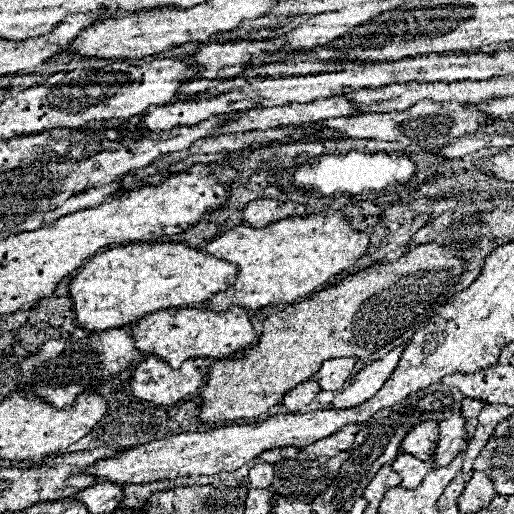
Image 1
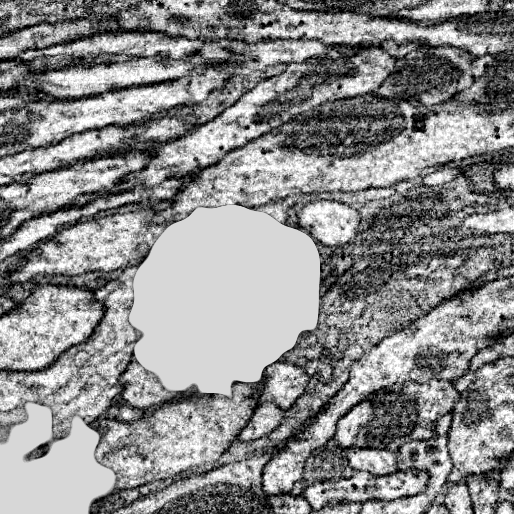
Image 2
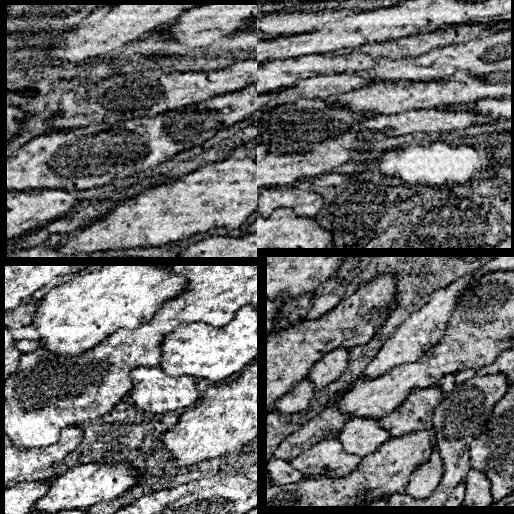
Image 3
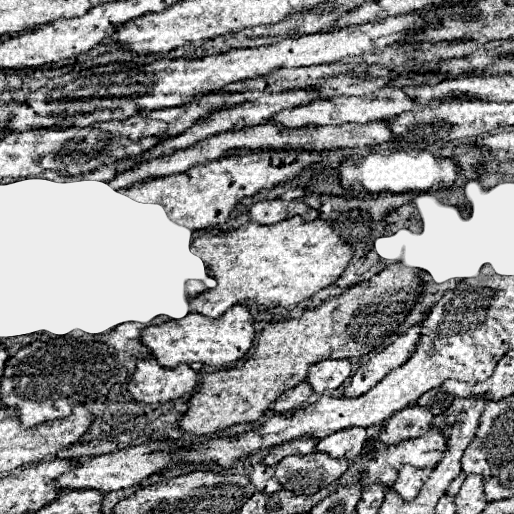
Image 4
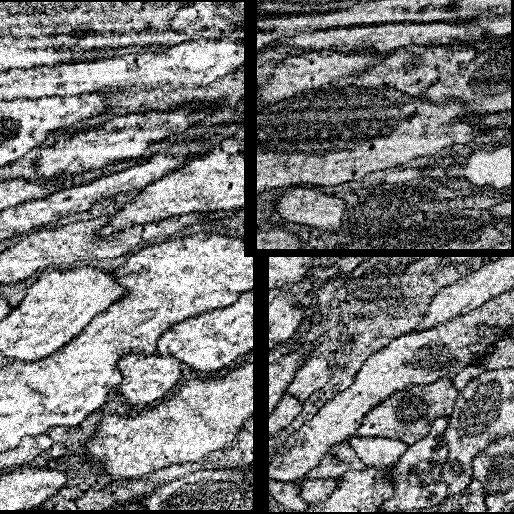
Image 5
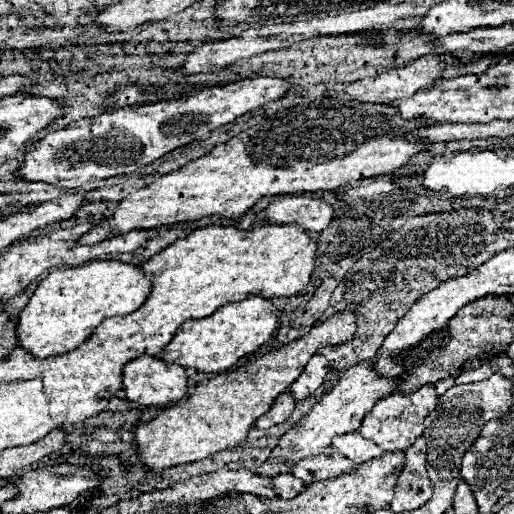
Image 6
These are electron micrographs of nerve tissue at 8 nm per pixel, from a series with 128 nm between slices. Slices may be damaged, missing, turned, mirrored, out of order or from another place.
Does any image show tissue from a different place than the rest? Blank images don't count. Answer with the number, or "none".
none

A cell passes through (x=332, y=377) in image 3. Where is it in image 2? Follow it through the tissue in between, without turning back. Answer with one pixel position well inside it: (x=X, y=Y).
(x=285, y=383)

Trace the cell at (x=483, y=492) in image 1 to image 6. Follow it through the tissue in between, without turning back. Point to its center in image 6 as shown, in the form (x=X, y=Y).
(x=465, y=506)

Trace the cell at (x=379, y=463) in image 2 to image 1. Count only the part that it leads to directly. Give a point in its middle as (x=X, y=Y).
(x=342, y=441)

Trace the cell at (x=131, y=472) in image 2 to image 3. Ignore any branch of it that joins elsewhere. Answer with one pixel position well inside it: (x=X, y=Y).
(x=233, y=414)

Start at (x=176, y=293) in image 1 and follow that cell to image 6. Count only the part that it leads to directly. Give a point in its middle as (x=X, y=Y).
(x=70, y=303)

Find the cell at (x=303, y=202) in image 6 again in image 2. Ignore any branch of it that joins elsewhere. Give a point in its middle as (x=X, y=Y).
(x=336, y=224)

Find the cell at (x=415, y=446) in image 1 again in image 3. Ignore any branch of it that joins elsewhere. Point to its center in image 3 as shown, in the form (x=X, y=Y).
(x=416, y=415)

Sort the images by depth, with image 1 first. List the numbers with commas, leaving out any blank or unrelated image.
1, 4, 3, 6, 5, 2

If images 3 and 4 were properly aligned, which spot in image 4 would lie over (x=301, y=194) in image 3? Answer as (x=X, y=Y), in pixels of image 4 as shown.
(x=305, y=204)

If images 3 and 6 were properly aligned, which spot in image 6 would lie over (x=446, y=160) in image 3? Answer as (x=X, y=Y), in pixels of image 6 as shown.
(x=450, y=170)

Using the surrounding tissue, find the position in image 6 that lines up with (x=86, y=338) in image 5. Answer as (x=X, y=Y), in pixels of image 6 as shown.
(x=90, y=342)

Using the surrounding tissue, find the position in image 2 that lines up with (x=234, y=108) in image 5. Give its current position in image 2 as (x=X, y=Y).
(x=248, y=107)

